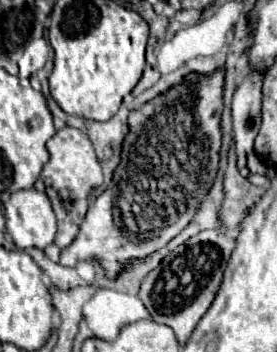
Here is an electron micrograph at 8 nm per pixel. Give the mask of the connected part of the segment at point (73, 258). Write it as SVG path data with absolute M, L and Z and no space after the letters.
M105 190L91 204L91 208L79 228L79 234L75 236L71 246L61 250L61 256L59 256L61 266L75 266L79 260L97 258L101 262L101 266L105 268L107 276L115 278L115 274L119 274L131 258L143 258L143 256L149 256L151 252L159 250L159 234L155 234L155 238L151 238L151 242L131 242L131 238L133 238L131 230L127 230L127 234L123 234L123 230L119 230L119 226L115 226L115 206L111 206L111 192L113 190Z

